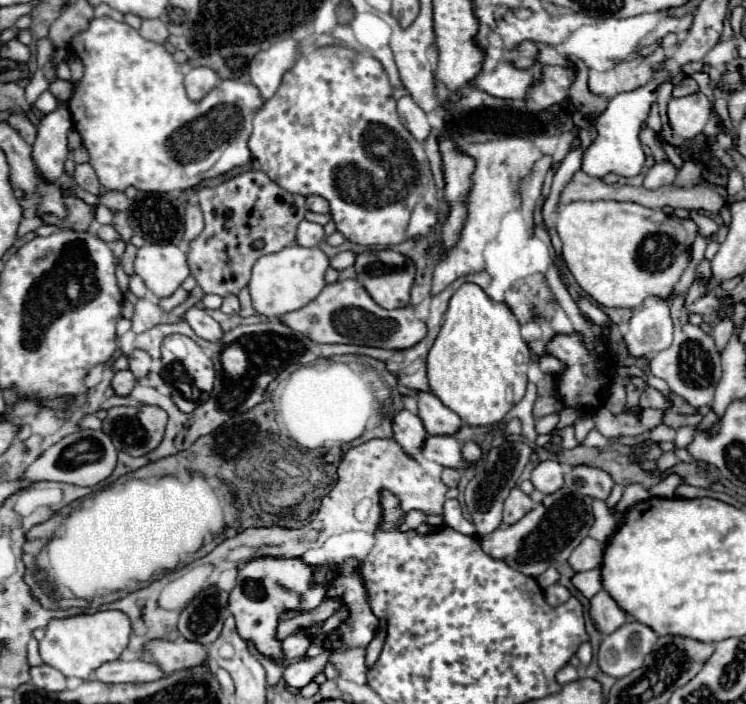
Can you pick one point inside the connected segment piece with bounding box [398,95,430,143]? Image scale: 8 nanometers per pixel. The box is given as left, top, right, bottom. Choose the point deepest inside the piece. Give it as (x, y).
(412, 117)

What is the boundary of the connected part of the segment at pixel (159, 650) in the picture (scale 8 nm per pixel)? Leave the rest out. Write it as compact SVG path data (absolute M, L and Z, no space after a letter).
M156 639L156 641L150 641L146 649L148 649L146 657L156 665L160 665L168 675L208 663L206 647L196 645L194 641Z

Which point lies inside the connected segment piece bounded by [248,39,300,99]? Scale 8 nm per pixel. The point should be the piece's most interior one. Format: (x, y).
(265, 71)

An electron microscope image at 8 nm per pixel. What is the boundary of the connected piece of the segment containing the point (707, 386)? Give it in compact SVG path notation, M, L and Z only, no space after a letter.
M699 235L696 237L691 252L690 267L686 269L686 273L682 275L682 279L676 283L676 289L674 289L674 295L672 295L672 323L674 323L674 341L668 349L660 351L656 357L652 357L650 361L650 371L654 377L660 377L668 383L668 387L684 397L694 409L702 407L702 405L710 405L714 401L714 389L720 381L720 373L722 373L722 367L720 367L720 353L716 349L716 343L714 343L714 337L712 335L706 335L700 327L692 325L688 321L688 313L684 309L684 299L686 299L686 293L688 293L688 287L692 285L692 279L696 275L696 267L698 263L704 259L704 253L708 244L706 237Z

